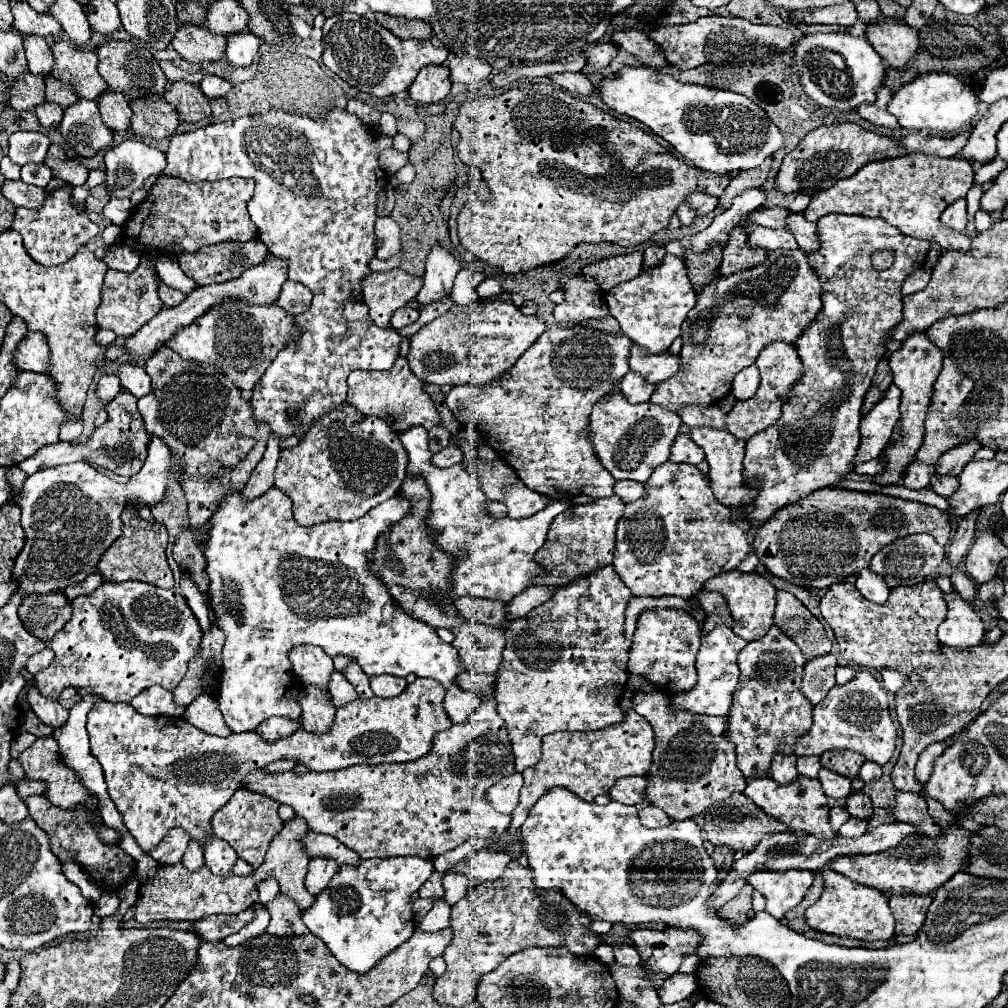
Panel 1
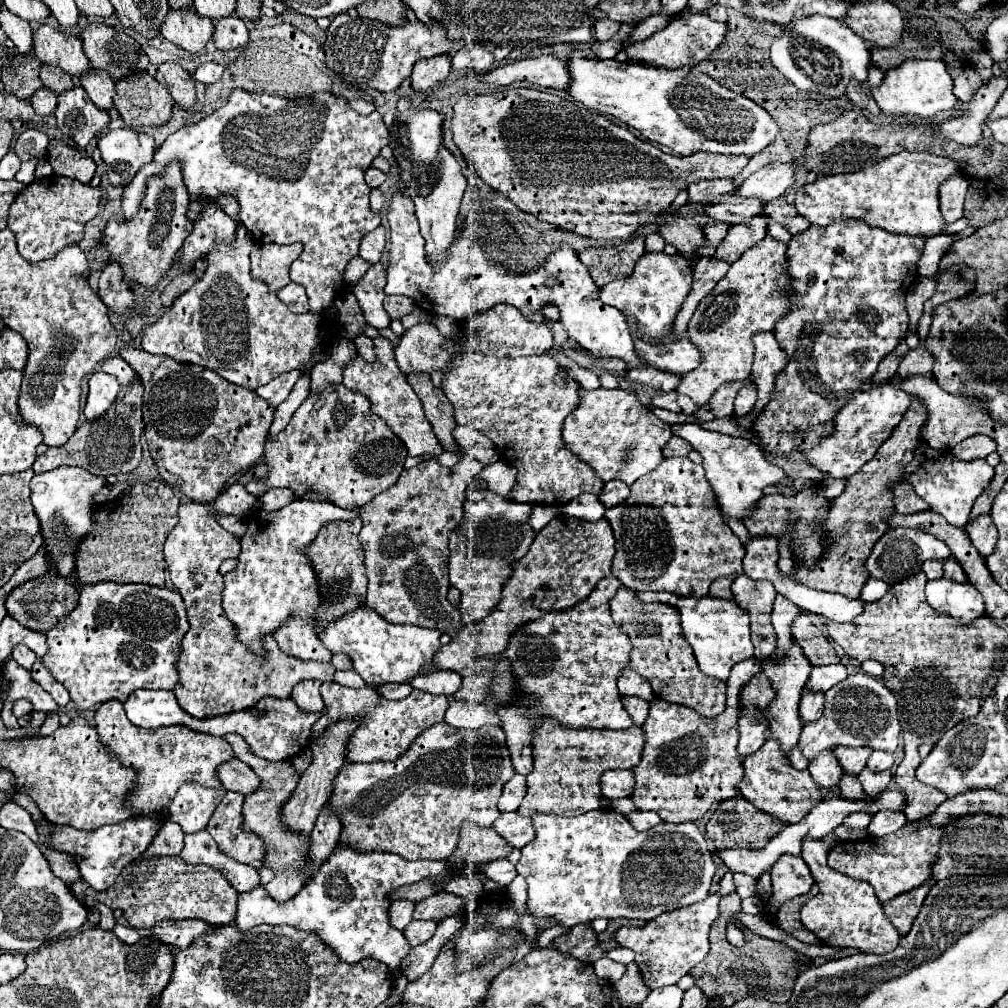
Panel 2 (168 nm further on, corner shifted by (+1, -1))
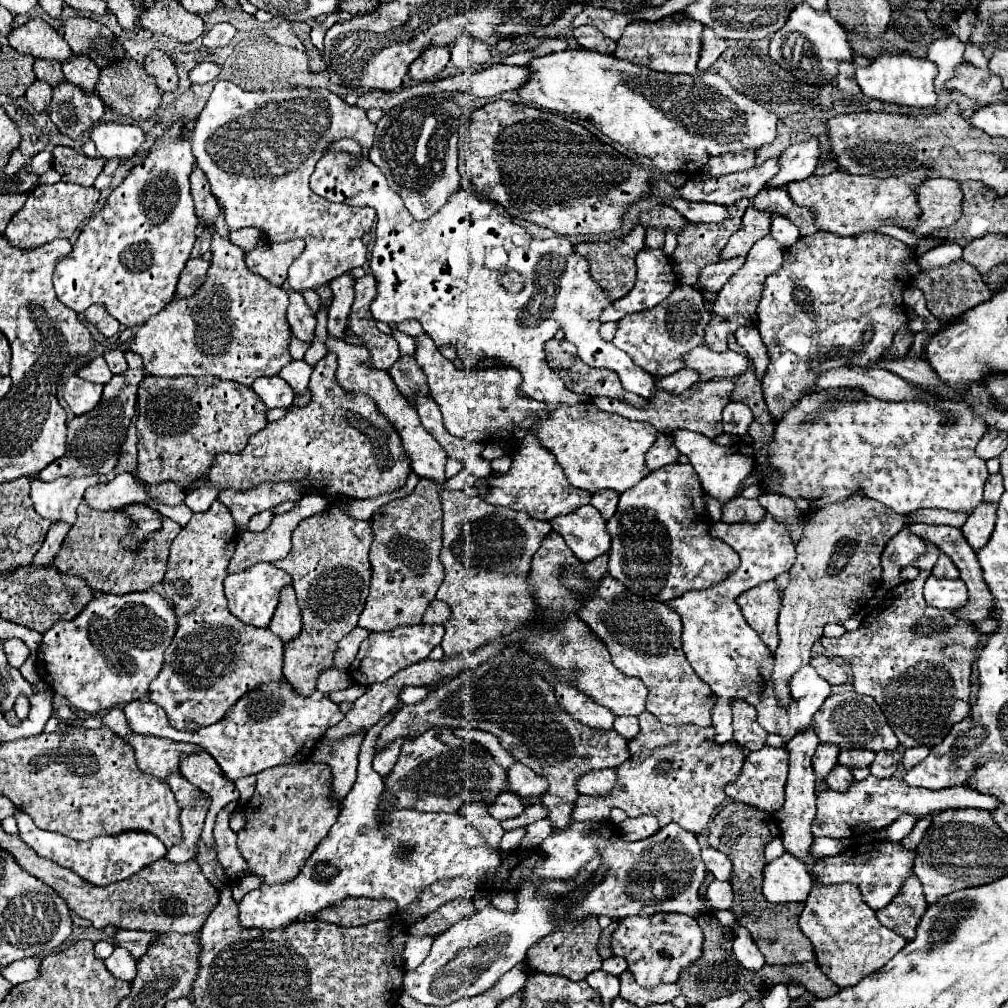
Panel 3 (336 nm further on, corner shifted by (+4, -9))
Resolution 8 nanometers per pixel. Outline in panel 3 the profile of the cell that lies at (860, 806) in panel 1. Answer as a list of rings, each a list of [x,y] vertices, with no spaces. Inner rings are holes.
[[[836,766],[836,768],[828,774],[828,778],[826,778],[826,784],[828,784],[832,790],[836,790],[836,792],[848,790],[848,786],[850,786],[852,782],[854,782],[852,772],[850,772],[848,768],[844,768],[844,766]]]

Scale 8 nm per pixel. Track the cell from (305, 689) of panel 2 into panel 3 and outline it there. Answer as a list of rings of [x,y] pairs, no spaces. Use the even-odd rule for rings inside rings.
[[[330,504],[322,514],[310,516],[296,526],[290,554],[276,562],[278,568],[292,576],[304,618],[302,634],[284,644],[284,676],[304,696],[312,696],[318,674],[324,668],[332,668],[336,644],[358,624],[370,584],[370,544],[370,522],[348,518],[336,504]]]

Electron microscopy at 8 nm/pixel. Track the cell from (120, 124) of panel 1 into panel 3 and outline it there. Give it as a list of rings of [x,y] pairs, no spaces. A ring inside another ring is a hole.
[[[72,56],[70,62],[62,64],[62,72],[68,82],[78,86],[86,94],[96,94],[96,84],[100,78],[100,70],[88,56]]]

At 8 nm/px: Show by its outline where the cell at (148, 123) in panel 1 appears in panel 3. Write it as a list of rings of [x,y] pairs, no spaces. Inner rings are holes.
[[[124,58],[122,62],[104,68],[100,72],[100,80],[98,80],[96,90],[98,90],[98,96],[102,98],[102,102],[106,106],[110,106],[114,114],[126,116],[126,118],[136,120],[136,122],[150,120],[158,112],[160,102],[162,102],[162,94],[160,94],[156,82],[152,80],[152,76],[148,76],[144,72],[144,66],[132,58]]]

